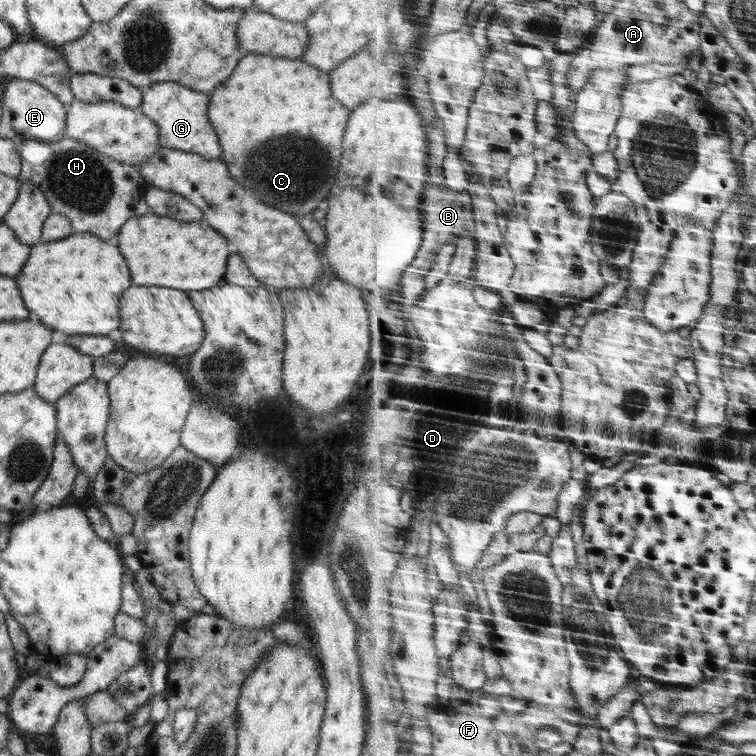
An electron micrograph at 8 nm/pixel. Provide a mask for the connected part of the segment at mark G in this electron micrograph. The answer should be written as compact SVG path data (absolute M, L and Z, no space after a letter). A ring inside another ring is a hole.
M172 81L158 82L142 91L140 110L159 130L160 147L194 153L204 159L221 159L222 147L208 119L210 95L197 92Z

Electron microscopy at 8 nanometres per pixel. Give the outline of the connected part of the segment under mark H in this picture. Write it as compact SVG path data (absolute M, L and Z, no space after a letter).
M66 136L60 142L25 139L17 148L21 159L21 173L17 180L20 184L23 180L35 182L51 206L51 212L64 214L72 224L73 233L92 233L106 244L114 246L118 242L120 228L122 224L126 224L126 220L150 212L145 201L148 184L135 166L113 160L83 142Z

